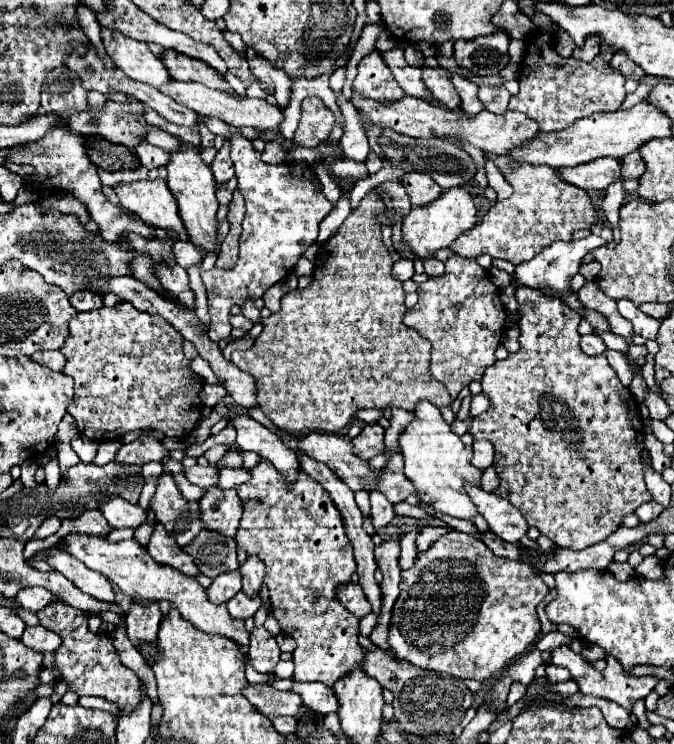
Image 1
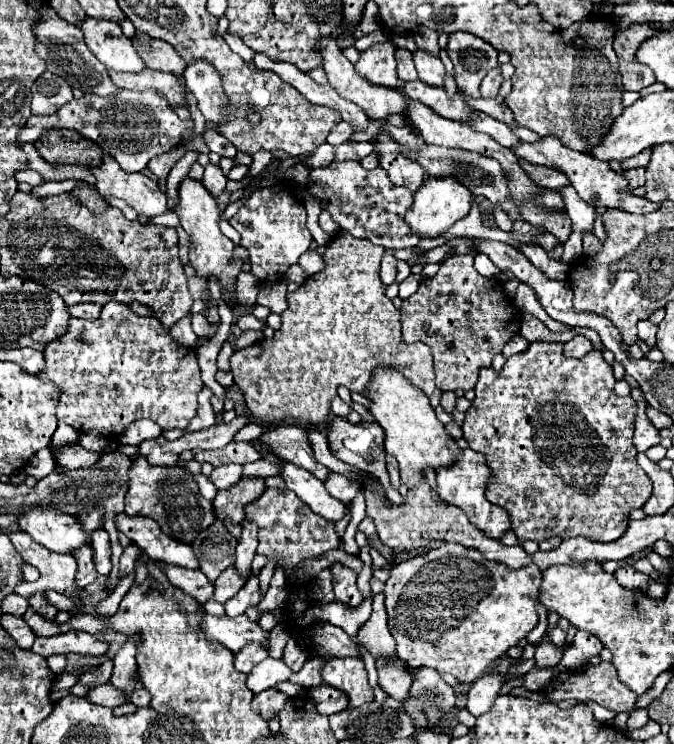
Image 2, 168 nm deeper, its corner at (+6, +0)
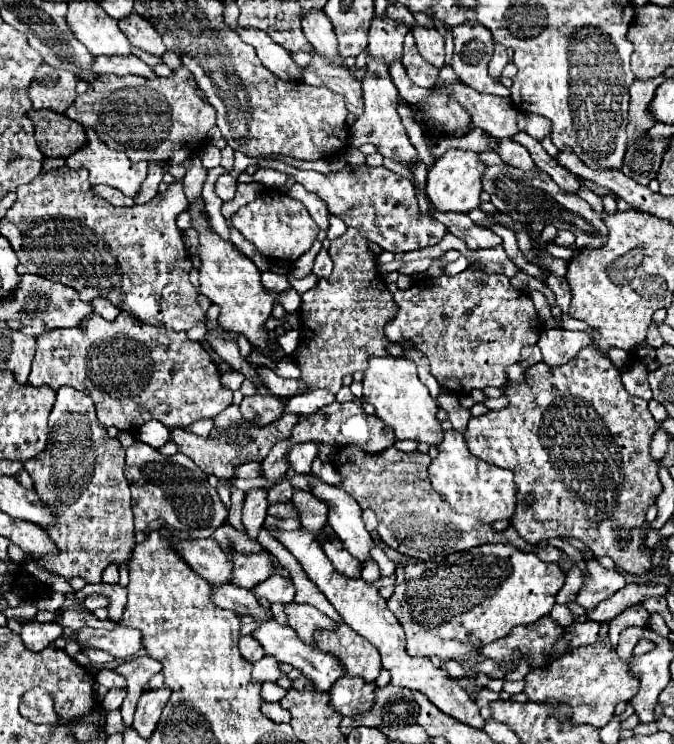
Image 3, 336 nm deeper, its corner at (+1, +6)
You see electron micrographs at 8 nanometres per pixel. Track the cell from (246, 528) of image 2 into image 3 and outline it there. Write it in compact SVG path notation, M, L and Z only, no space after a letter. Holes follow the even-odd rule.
M252 489L246 493L244 509L242 509L242 523L244 523L244 529L250 539L256 539L262 529L262 523L266 517L266 505L268 505L266 491Z

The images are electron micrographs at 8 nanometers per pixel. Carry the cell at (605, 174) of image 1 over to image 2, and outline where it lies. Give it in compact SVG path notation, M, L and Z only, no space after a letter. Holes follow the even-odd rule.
M519 159L519 163L525 165L525 173L527 173L537 185L541 185L541 187L549 187L549 189L557 191L557 189L569 185L569 179L567 179L561 171L557 171L557 169L543 167L543 165L531 165L531 163L525 161L525 159Z

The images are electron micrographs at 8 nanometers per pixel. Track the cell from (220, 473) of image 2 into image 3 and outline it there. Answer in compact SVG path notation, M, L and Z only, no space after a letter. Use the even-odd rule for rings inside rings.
M246 461L234 467L234 477L248 479L248 477L258 477L258 475L260 475L260 463L256 461Z

